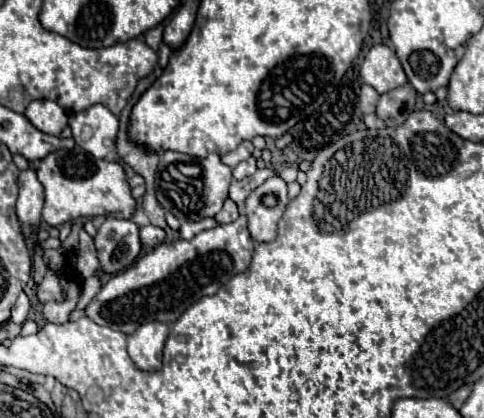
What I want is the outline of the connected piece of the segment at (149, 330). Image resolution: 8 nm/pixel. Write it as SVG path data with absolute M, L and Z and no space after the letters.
M145 322L129 336L129 356L141 370L159 370L161 352L167 340L169 326L165 322Z

